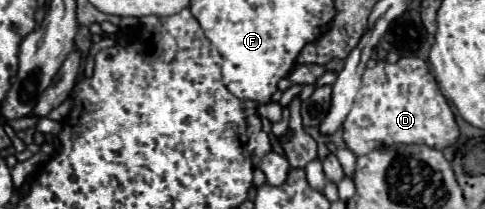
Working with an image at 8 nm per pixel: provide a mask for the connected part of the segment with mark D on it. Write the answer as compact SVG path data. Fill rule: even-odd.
M401 57L397 63L377 61L373 69L365 69L353 109L343 123L343 141L357 157L395 143L445 149L455 143L457 137L459 127L455 123L455 115L447 99L441 95L435 79L429 75L427 63L419 57ZM429 101L439 105L437 113L429 113Z

